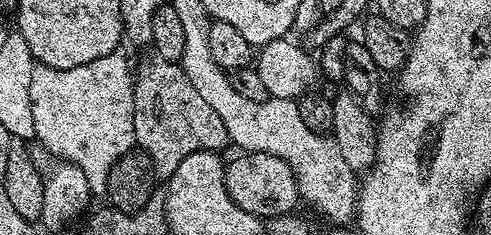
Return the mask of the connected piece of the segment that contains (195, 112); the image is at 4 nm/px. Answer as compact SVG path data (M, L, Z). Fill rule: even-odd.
M161 58L155 59L155 64L150 64L142 73L137 73L136 79L133 81L134 103L142 106L147 104L146 113L141 113L140 118L135 119L134 131L140 134L140 148L148 154L148 158L154 167L155 177L159 181L165 182L176 170L176 166L180 166L180 162L184 162L184 158L188 158L188 154L193 152L218 152L222 147L227 147L228 137L226 127L220 118L220 114L216 114L216 110L212 110L212 106L208 106L205 95L186 77L186 72L178 62L171 62Z

